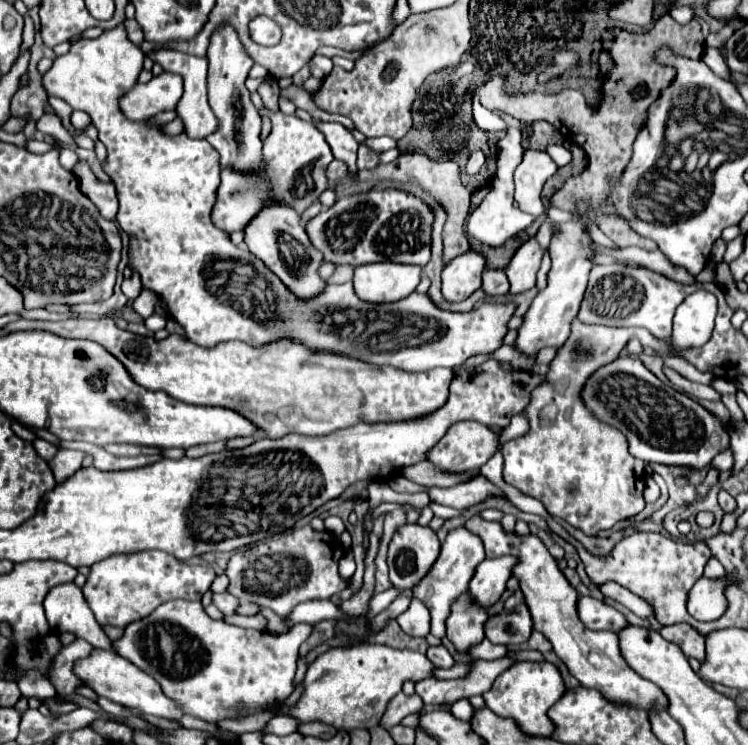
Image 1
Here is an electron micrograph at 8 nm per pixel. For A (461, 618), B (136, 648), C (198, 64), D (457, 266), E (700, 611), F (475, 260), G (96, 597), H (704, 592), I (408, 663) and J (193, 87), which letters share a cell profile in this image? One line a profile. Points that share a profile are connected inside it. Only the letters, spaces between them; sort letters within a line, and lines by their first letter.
A
B
C J
D F
E H
G
I

